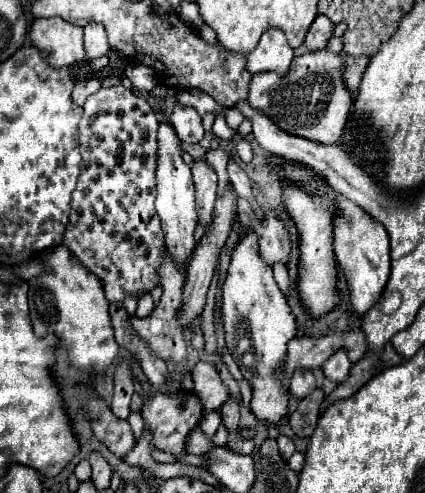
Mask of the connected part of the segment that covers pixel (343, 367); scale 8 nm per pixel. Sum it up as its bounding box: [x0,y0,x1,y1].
[322,349,352,383]

